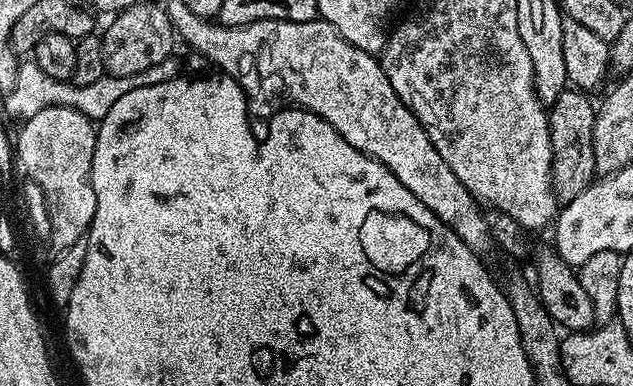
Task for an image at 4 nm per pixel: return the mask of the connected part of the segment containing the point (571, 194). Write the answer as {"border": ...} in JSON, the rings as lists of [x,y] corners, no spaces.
{"border":[[[568,88],[556,96],[554,102],[549,103],[548,113],[550,116],[550,139],[554,149],[554,176],[552,179],[552,189],[554,195],[558,197],[559,203],[565,204],[576,200],[584,188],[588,188],[596,178],[597,158],[594,155],[593,126],[596,113],[596,106],[590,103],[591,95],[581,89]]]}

